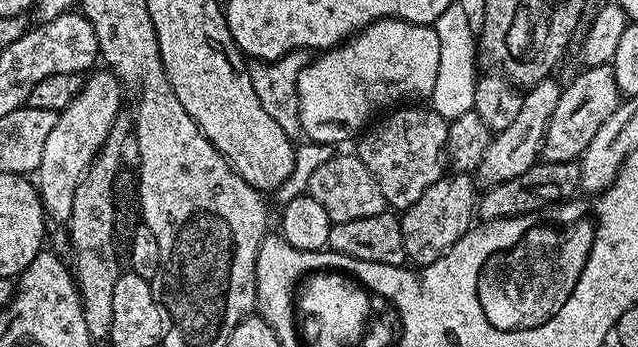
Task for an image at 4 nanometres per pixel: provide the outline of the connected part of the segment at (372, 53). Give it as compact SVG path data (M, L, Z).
M386 19L378 20L375 23L369 24L368 27L355 35L346 45L326 53L318 54L314 59L317 60L310 67L304 68L302 66L298 70L295 80L295 95L298 100L301 98L301 127L317 143L341 143L344 139L351 138L350 140L352 140L378 113L384 112L386 109L396 108L398 105L408 104L410 101L425 101L430 98L432 89L435 88L435 79L439 76L439 37L436 36L432 26L424 23L404 23L401 20Z

